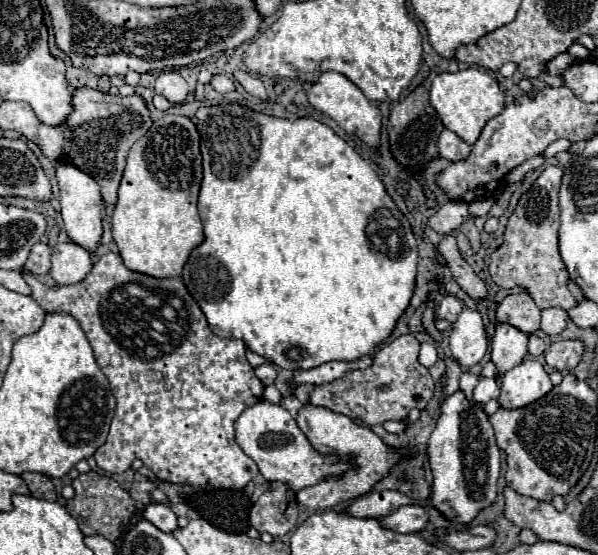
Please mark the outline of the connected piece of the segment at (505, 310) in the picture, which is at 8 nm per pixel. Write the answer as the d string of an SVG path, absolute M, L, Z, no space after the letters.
M526 292L506 296L496 310L496 318L498 322L508 322L516 326L524 334L532 334L540 330L540 308Z

